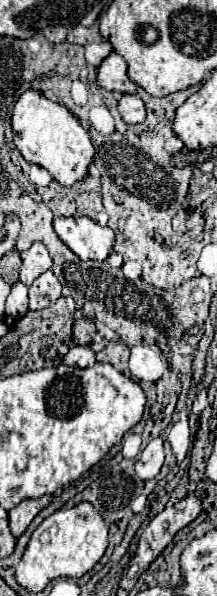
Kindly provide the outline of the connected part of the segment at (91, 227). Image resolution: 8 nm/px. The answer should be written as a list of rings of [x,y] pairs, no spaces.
[[[56,217],[52,221],[56,235],[80,259],[104,261],[114,245],[114,231],[100,227],[90,217]]]

